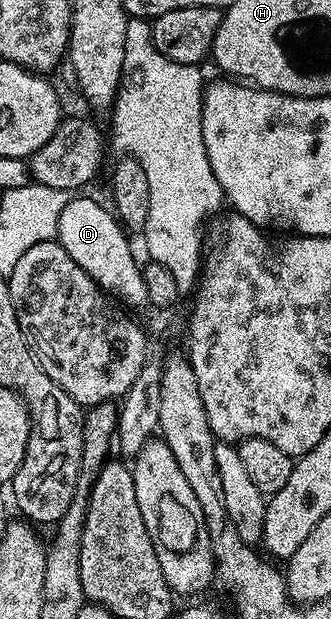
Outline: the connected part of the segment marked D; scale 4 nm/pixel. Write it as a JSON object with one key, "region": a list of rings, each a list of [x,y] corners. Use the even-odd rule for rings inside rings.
{"region":[[[79,194],[70,197],[61,210],[56,239],[73,260],[95,281],[112,299],[118,300],[124,307],[148,305],[145,292],[145,280],[140,263],[135,263],[135,254],[131,251],[130,238],[118,218],[104,204]]]}

